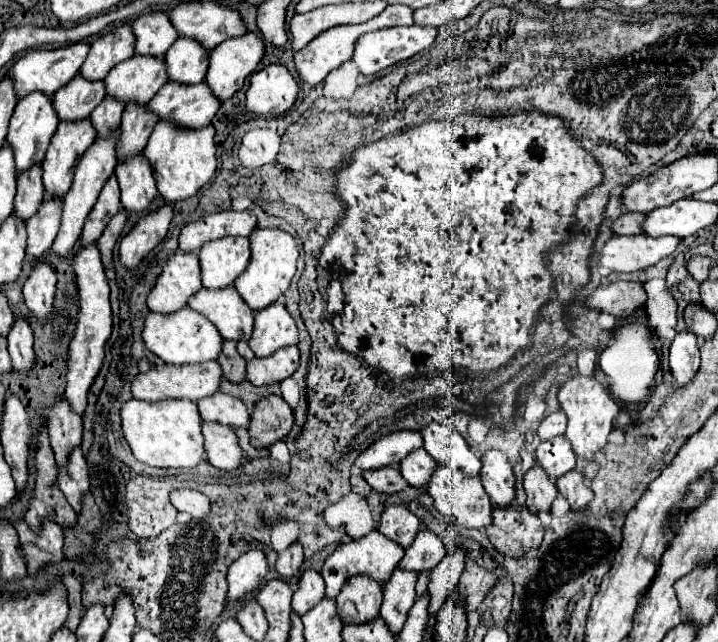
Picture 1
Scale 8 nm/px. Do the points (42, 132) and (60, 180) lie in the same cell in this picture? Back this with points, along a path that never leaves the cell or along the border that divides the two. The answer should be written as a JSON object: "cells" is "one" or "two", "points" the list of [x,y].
{"cells":"two","points":[[41,163],[45,158],[46,150],[48,149],[51,139],[54,137],[54,134],[58,129],[58,124],[61,121]]}

